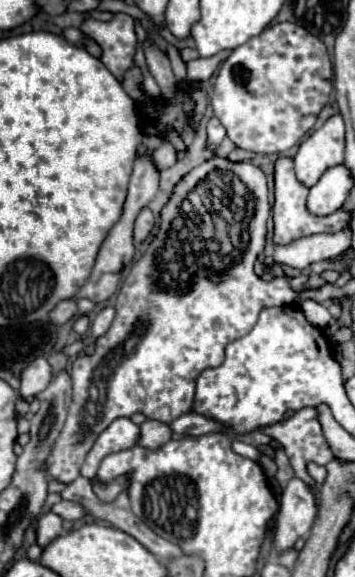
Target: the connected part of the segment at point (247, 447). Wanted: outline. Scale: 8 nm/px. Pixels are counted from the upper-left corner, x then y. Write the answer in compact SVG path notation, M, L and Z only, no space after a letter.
M238 439L234 440L231 447L234 452L236 452L237 454L243 457L246 457L252 460L257 460L258 458L259 450L256 447L248 443L245 443L241 440L238 440Z

